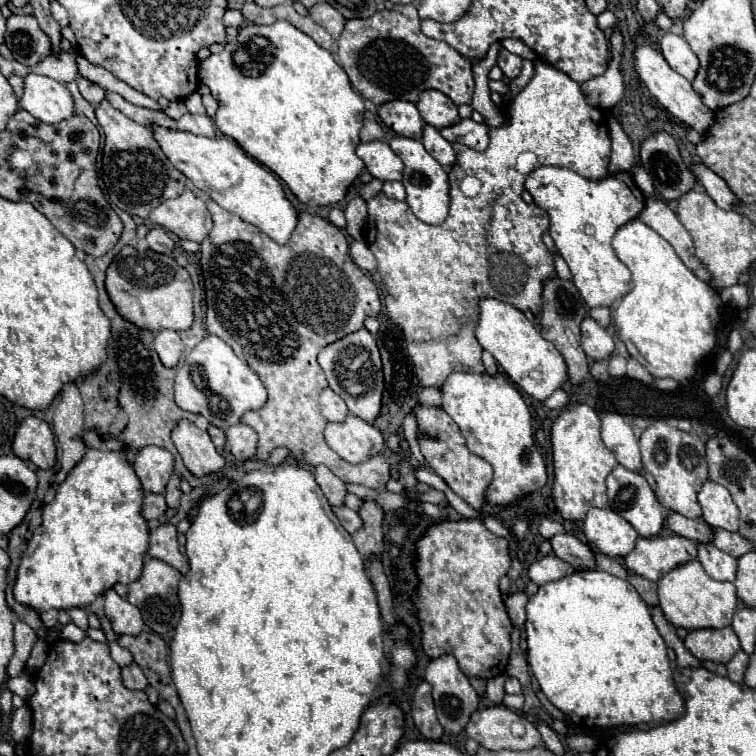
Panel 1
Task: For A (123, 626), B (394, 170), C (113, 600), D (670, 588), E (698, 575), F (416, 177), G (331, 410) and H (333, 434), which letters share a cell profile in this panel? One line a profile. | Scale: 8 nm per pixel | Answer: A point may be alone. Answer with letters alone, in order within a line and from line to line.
A C
B
D E
F
G
H

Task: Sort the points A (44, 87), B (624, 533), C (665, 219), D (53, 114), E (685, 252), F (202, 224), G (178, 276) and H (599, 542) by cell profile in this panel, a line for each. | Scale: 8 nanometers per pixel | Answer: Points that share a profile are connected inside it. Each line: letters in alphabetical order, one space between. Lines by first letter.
A D
B H
C E
F
G

